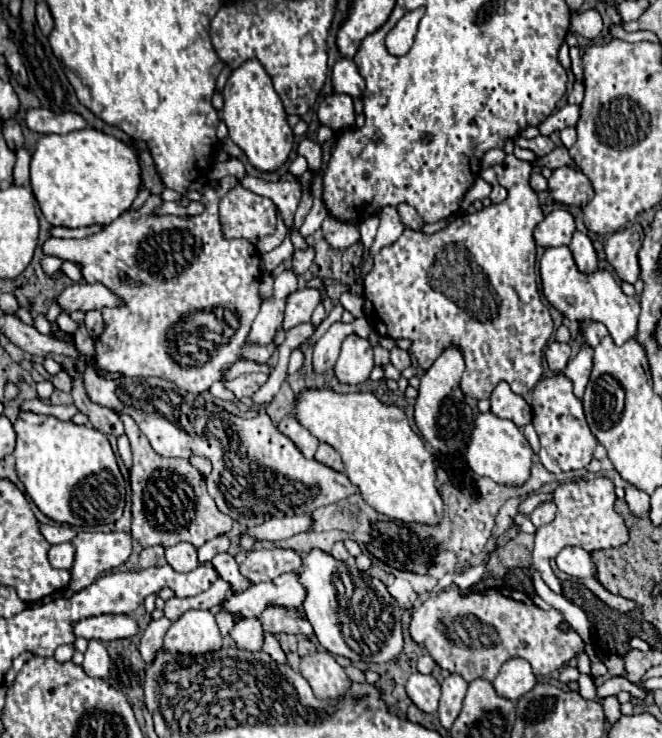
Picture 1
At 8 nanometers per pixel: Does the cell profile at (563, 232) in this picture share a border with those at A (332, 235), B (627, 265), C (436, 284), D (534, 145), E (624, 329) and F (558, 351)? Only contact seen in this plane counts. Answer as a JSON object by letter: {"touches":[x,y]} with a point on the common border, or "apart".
{"A":"apart","B":"apart","C":{"touches":[534,228]},"D":"apart","E":{"touches":[556,245]},"F":"apart"}

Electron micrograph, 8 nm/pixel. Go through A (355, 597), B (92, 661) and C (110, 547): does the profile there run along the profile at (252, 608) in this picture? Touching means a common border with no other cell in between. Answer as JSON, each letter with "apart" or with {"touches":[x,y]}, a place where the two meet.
{"A":{"touches":[303,588]},"B":"apart","C":"apart"}

